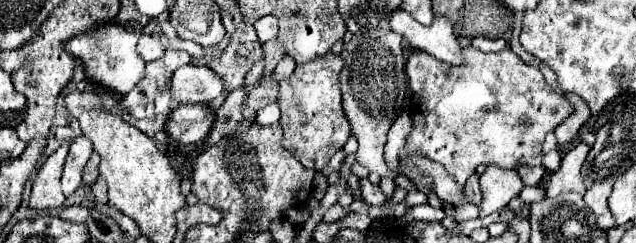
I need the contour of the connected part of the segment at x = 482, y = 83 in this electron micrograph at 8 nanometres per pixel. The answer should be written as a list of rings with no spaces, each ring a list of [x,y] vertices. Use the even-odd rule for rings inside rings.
[[[467,46],[463,48],[461,66],[441,62],[431,54],[411,52],[405,64],[405,72],[409,76],[409,88],[413,96],[413,128],[407,134],[405,148],[399,154],[399,166],[401,174],[405,174],[415,184],[415,188],[425,194],[435,192],[433,180],[429,178],[429,174],[421,174],[421,170],[417,170],[417,166],[409,162],[411,154],[423,154],[429,160],[439,162],[455,178],[457,186],[465,186],[467,178],[475,174],[475,168],[479,164],[515,168],[521,158],[539,154],[547,132],[555,130],[555,126],[559,126],[573,112],[569,100],[561,92],[555,92],[535,66],[525,64],[509,48],[497,54],[485,54],[473,46]]]

